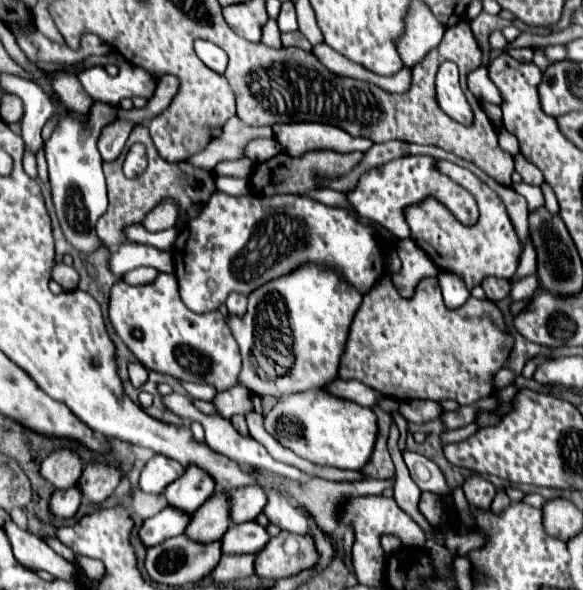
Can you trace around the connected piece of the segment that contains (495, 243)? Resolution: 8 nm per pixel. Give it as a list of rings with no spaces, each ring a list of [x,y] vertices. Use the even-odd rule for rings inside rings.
[[[437,160],[437,170],[449,176],[459,186],[463,186],[467,192],[471,192],[471,196],[479,204],[481,216],[477,224],[463,226],[457,222],[457,218],[453,218],[453,214],[449,214],[449,210],[445,210],[441,202],[437,202],[437,198],[431,196],[427,200],[421,200],[423,206],[413,204],[405,208],[405,220],[411,228],[411,240],[435,262],[439,270],[457,274],[465,282],[467,290],[473,290],[475,286],[479,286],[481,280],[487,276],[511,278],[517,270],[521,246],[501,198],[467,168],[461,168],[447,160]]]

